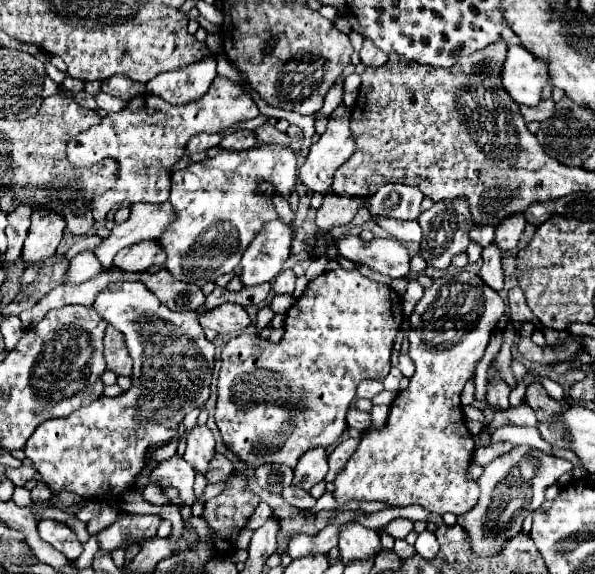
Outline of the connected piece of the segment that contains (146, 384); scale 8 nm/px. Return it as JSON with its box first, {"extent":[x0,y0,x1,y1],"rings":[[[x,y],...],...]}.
{"extent":[25,282,215,504],"rings":[[[117,282],[107,286],[97,294],[93,308],[111,326],[125,334],[129,356],[133,358],[133,384],[127,392],[121,392],[115,398],[101,396],[89,406],[75,410],[67,418],[43,422],[27,440],[25,454],[35,464],[37,472],[53,494],[73,492],[83,500],[105,500],[117,504],[127,492],[131,492],[137,474],[149,468],[151,454],[147,452],[171,442],[177,436],[177,426],[183,422],[185,414],[209,400],[209,386],[215,366],[215,344],[205,338],[195,312],[169,310],[157,298],[153,298],[143,282]]]}

